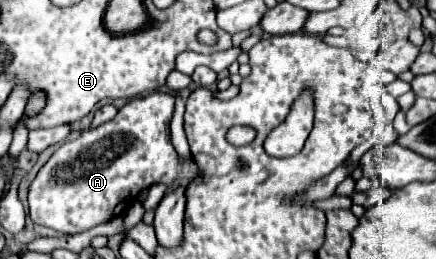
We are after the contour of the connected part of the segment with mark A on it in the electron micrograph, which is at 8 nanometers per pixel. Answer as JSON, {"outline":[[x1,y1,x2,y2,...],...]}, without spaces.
{"outline":[[152,92,148,96,132,98,124,108,118,110,118,114,110,122,94,130,82,132,82,136,74,142,62,144,62,148,52,154,52,158,42,166,42,170,30,184,30,218,36,224,48,226,60,234,80,234,102,222,108,222,110,218,114,218,114,214,120,216,136,202,136,196,152,184,162,182,170,186,174,180,188,182,196,178,198,168,194,160,180,162,170,140,170,120,174,114,174,102,176,96,168,92]]}

